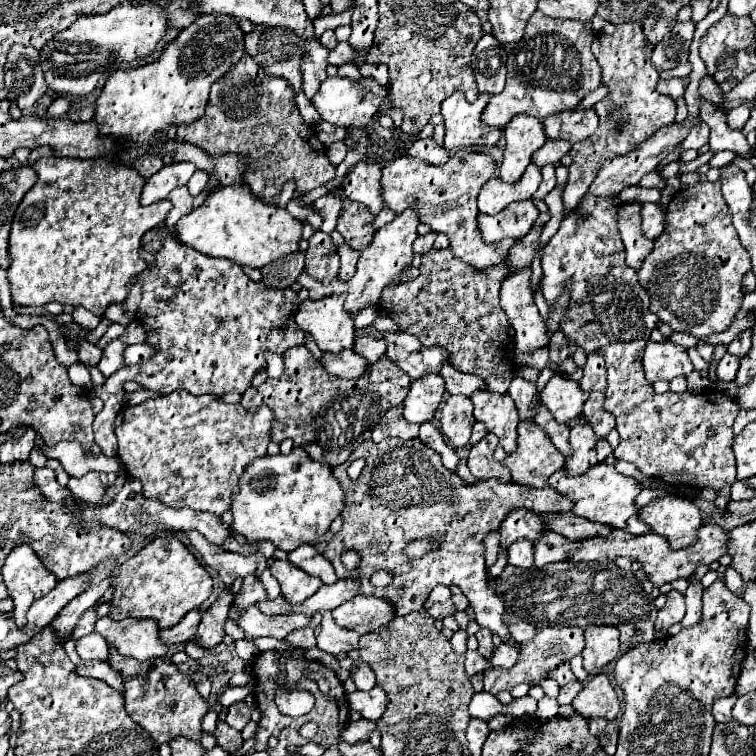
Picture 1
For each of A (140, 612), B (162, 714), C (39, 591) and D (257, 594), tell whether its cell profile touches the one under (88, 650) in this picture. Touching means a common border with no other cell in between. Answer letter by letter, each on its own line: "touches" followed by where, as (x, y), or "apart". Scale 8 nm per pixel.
A: apart
B: touches (108, 653)
C: apart
D: apart

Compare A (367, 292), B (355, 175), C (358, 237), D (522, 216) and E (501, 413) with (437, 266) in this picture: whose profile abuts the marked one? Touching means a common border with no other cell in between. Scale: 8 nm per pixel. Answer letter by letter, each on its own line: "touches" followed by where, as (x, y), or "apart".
A: touches (382, 293)
B: apart
C: apart
D: touches (526, 234)
E: touches (496, 392)

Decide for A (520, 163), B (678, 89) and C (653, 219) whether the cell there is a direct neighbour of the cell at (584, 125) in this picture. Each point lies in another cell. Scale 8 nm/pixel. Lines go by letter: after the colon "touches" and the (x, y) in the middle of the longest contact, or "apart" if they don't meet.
A: touches (543, 129)
B: apart
C: apart

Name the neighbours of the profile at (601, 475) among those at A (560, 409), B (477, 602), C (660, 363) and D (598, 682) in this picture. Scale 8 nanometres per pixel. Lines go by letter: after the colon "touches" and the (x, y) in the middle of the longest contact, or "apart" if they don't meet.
A: apart
B: touches (564, 495)
C: apart
D: apart

